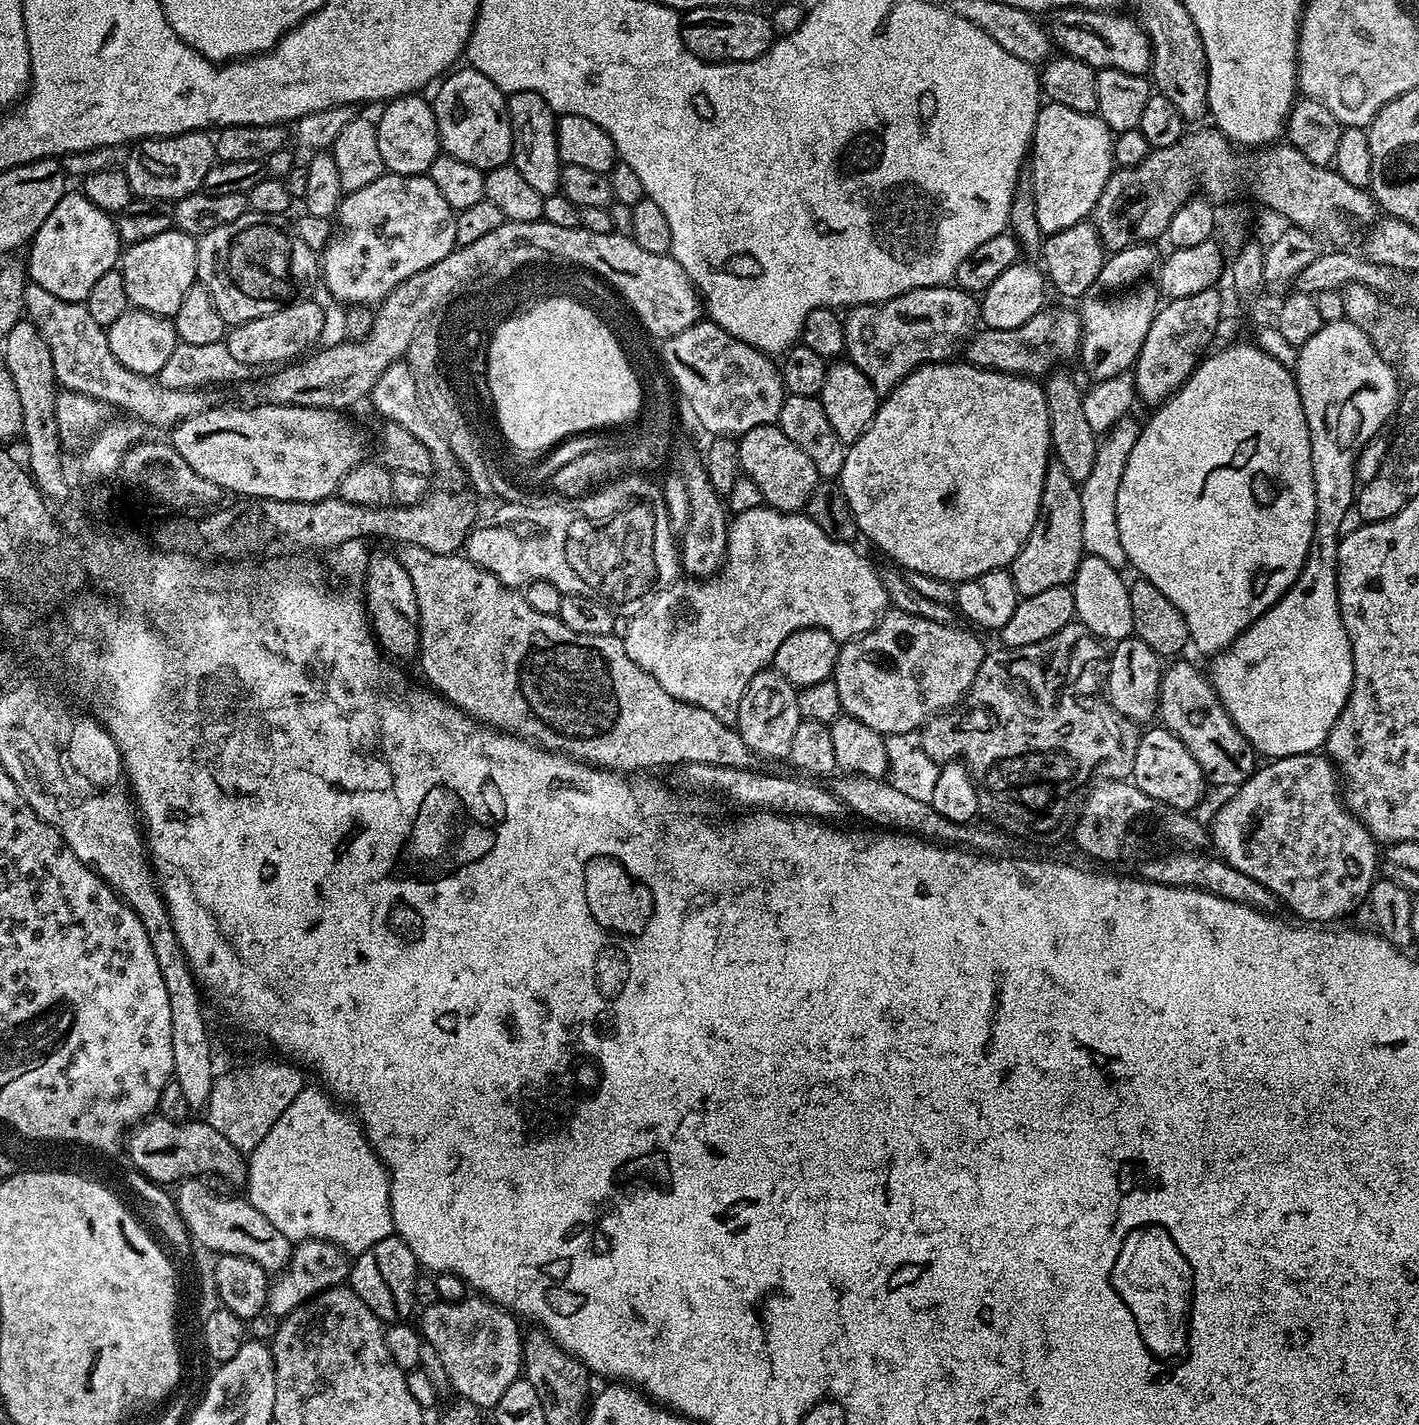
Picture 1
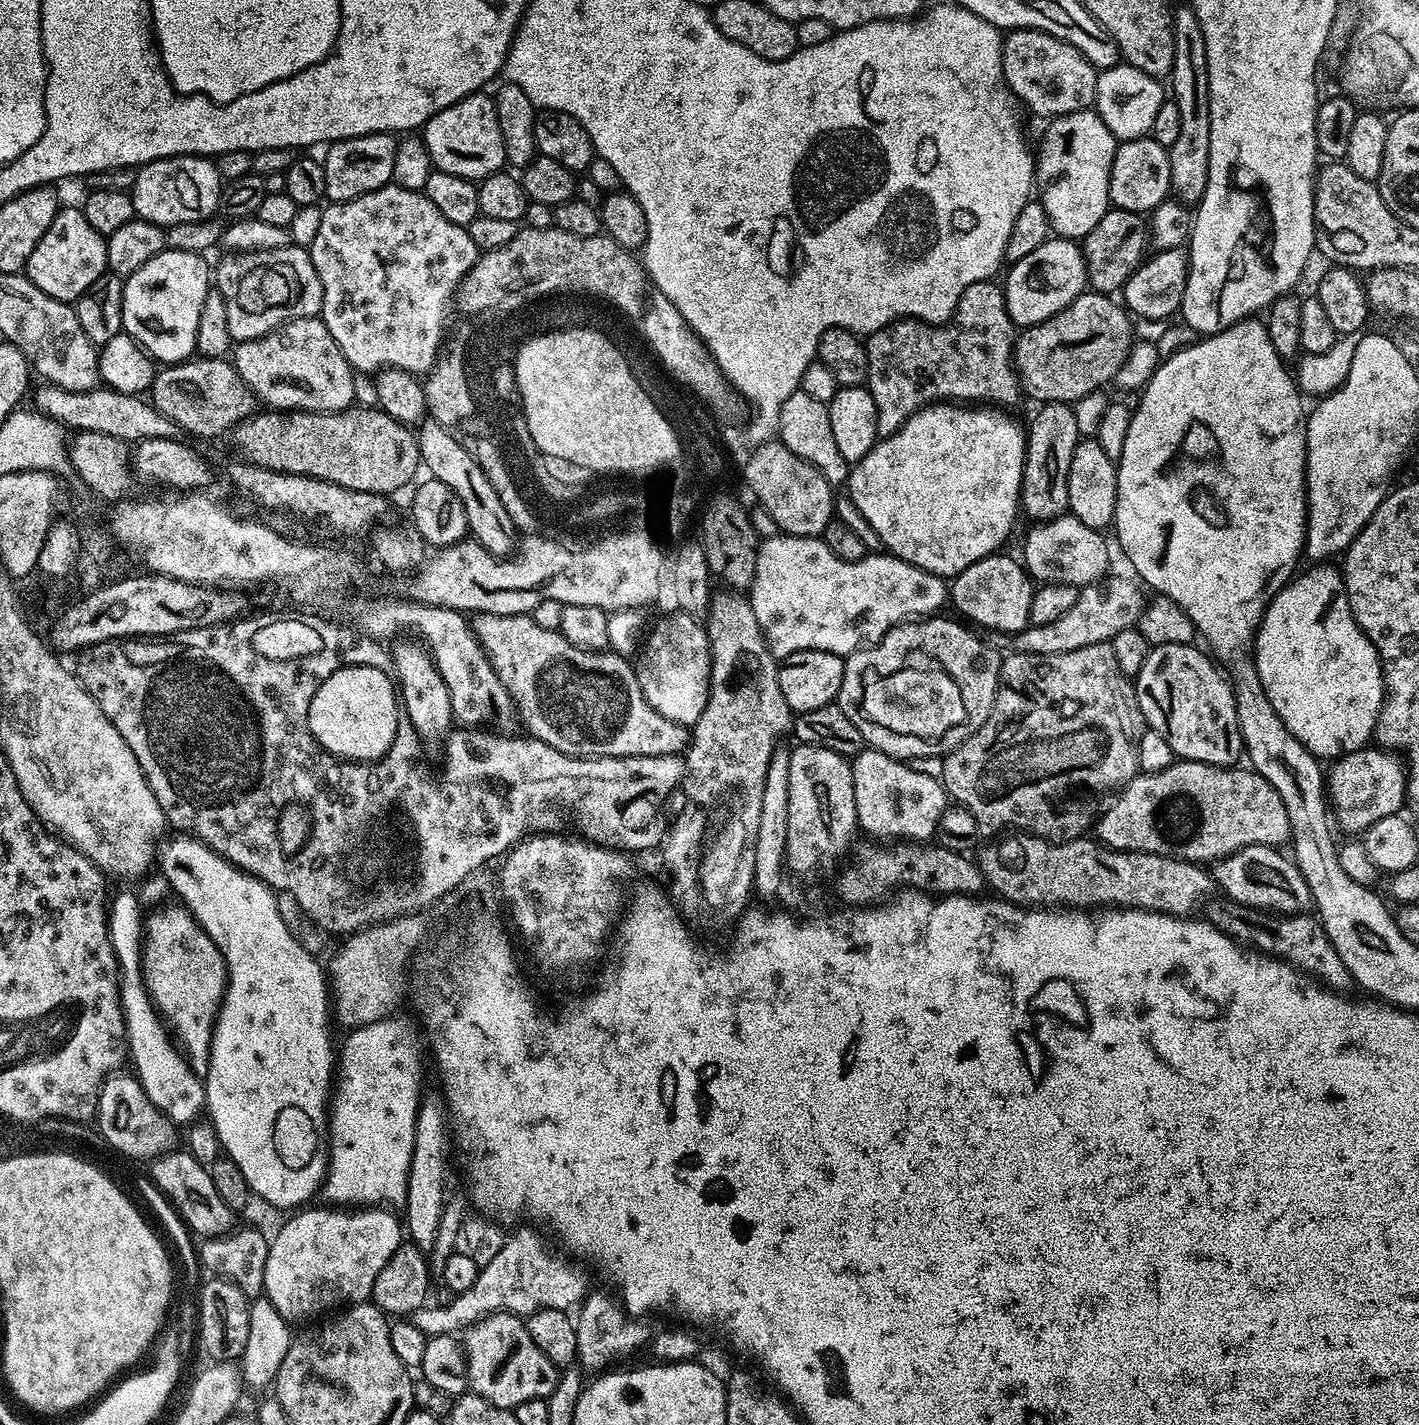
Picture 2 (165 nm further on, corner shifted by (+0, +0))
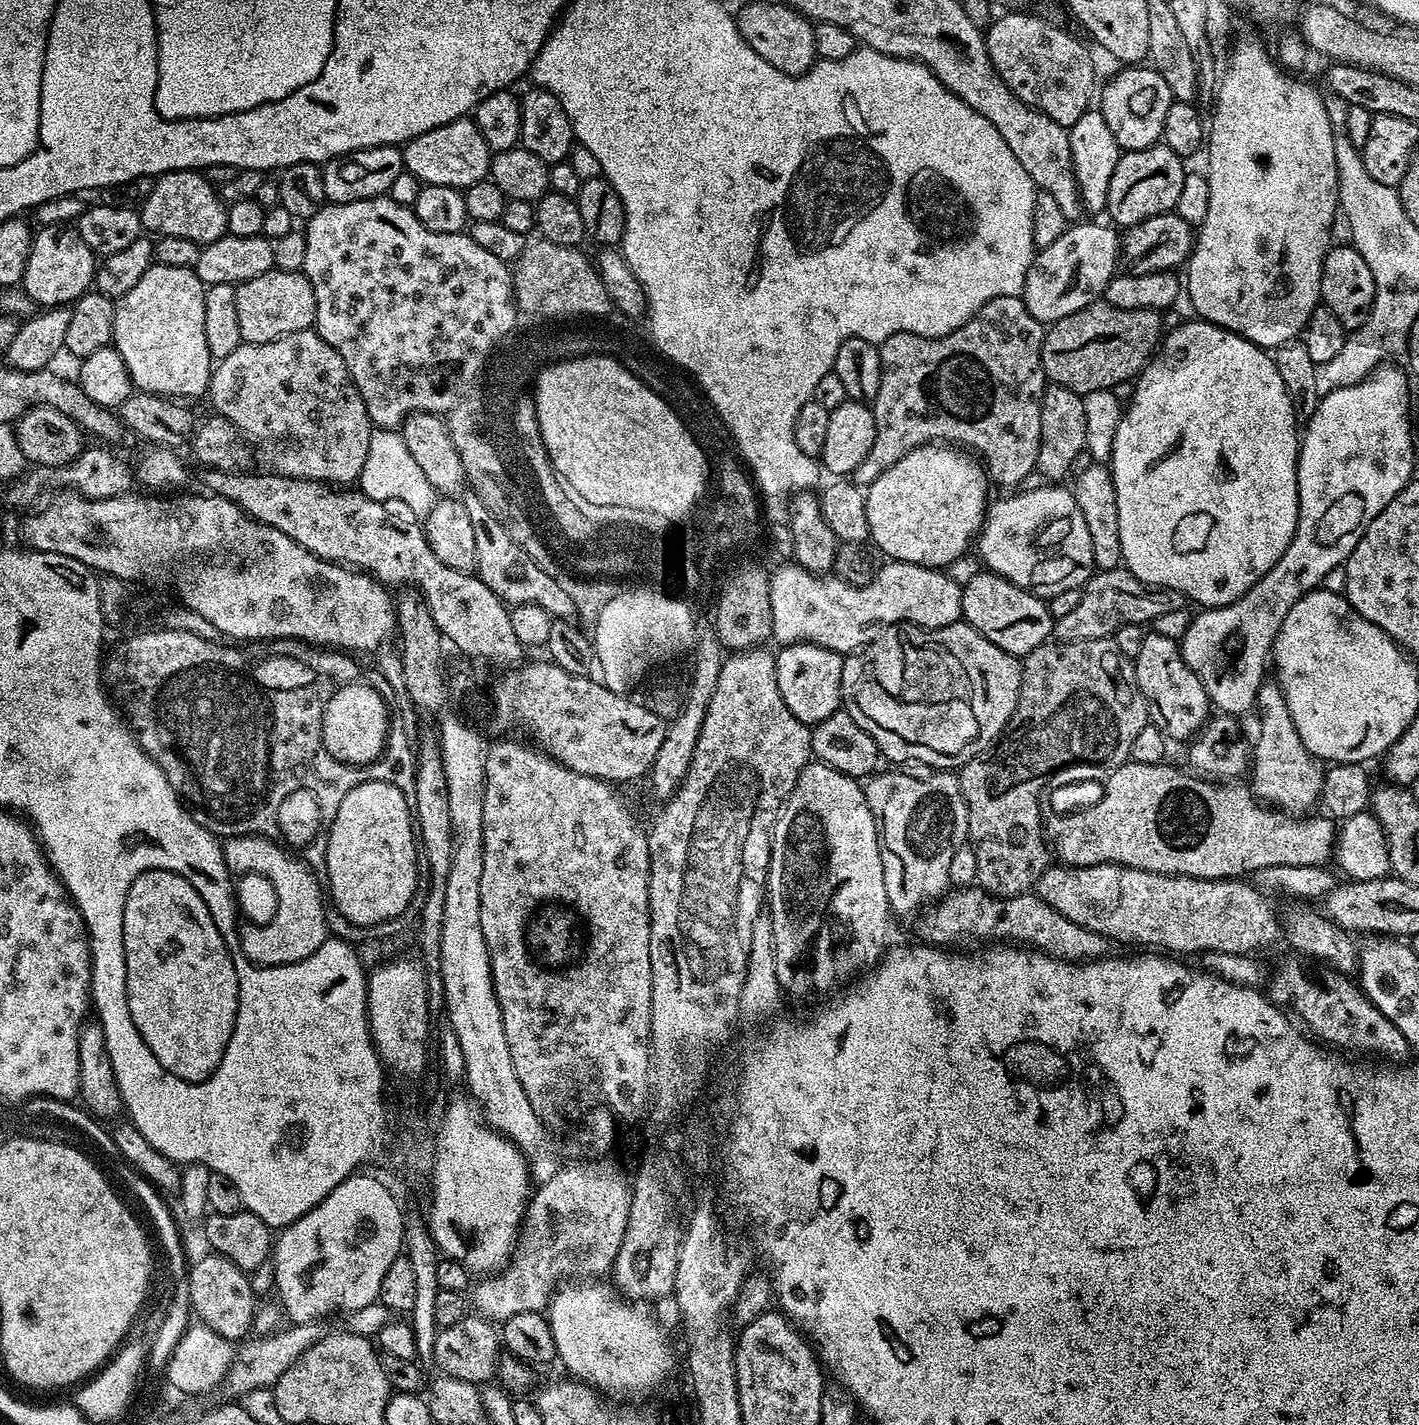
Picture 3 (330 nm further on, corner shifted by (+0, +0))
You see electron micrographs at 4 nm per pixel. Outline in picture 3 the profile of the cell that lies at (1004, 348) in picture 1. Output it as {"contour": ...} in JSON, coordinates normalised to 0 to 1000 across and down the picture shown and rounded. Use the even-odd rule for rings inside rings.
{"contour":[[[777,212],[766,213],[763,218],[738,228],[734,240],[736,265],[741,269],[751,271],[751,274],[757,274],[763,279],[769,278],[771,275],[781,275],[786,269],[792,269],[794,267],[800,267],[815,246],[819,236],[817,224],[818,220],[813,218],[788,218],[788,215]]]}

